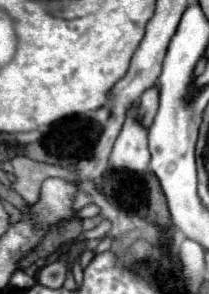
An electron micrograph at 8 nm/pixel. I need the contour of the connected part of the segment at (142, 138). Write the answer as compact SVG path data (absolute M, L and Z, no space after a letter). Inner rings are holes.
M134 102L128 112L126 112L126 120L122 124L122 132L118 134L114 148L112 148L112 156L110 156L110 168L120 170L132 170L132 172L146 172L148 170L148 160L150 160L150 152L148 152L148 128L144 128L138 122L136 116L136 108L140 106L140 102Z

